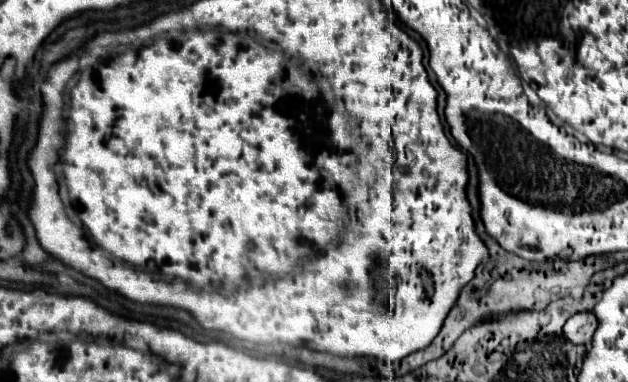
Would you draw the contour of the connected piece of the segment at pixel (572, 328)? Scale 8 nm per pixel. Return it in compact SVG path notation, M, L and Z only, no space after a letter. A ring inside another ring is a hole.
M578 312L566 320L566 324L562 326L562 332L572 344L588 346L592 342L596 326L598 326L598 320L592 312Z

